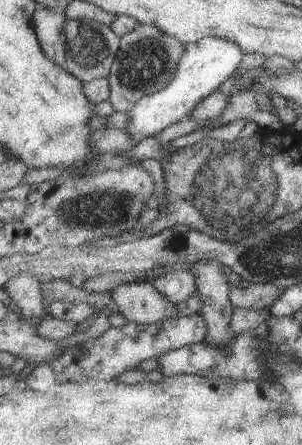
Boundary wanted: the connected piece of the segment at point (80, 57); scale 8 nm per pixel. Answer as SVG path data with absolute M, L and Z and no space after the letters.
M67 19L64 27L66 35L66 67L65 69L78 77L80 81L88 82L92 79L107 78L112 69L112 63L121 51L121 38L110 26L96 21Z

